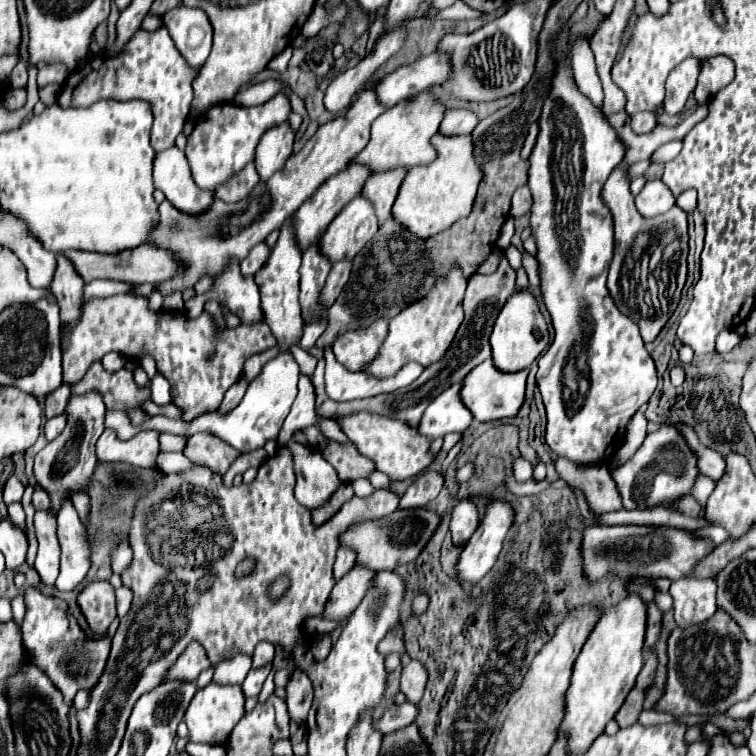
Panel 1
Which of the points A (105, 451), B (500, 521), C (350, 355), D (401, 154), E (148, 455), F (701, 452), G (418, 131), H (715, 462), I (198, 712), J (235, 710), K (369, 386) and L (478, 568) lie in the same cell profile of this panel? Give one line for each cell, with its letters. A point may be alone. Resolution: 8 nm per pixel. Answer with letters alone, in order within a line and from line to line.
A E
B L
C
D G
F H
I J
K

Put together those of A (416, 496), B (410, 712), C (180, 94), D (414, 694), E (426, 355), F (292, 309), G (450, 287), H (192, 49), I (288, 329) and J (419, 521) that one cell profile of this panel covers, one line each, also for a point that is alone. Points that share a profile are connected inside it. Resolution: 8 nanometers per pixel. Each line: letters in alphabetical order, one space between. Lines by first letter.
A
B
C
D
E G
F I
H
J

